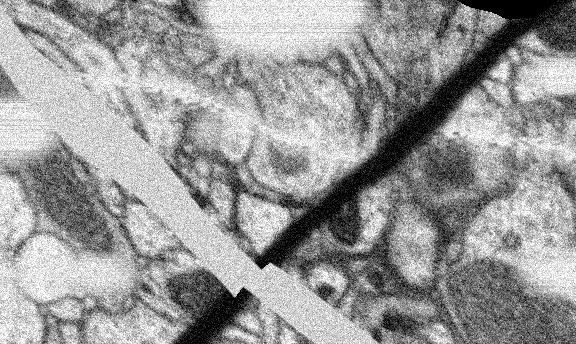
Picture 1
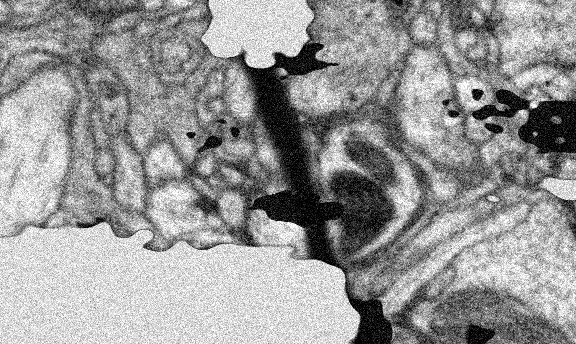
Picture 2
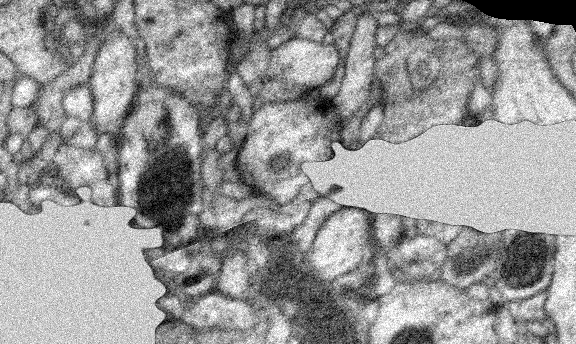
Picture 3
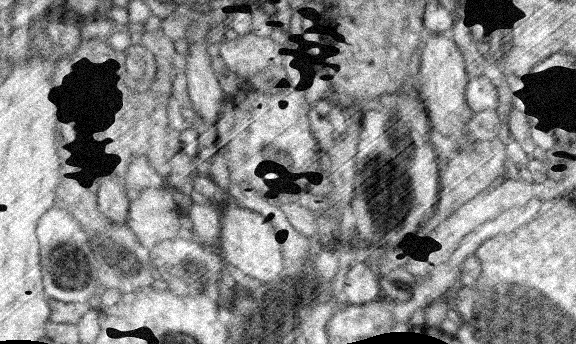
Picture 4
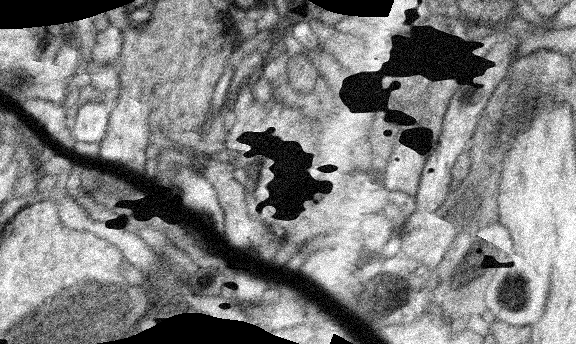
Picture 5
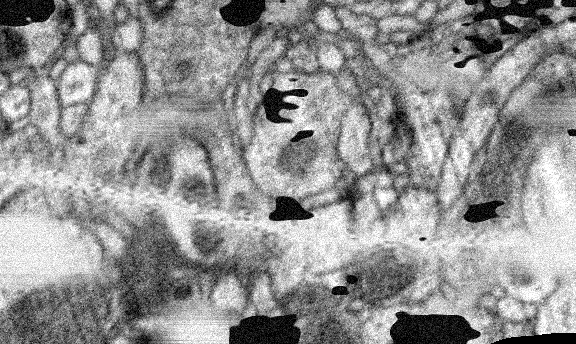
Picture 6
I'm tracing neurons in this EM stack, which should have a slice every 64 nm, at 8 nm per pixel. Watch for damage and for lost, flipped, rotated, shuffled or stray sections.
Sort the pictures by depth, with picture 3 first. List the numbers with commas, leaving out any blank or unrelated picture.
3, 4, 2, 5, 6, 1

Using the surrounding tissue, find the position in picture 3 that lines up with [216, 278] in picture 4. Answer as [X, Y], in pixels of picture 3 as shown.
[377, 273]

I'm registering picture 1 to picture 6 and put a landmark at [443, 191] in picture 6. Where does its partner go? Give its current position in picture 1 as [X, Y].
[118, 203]

